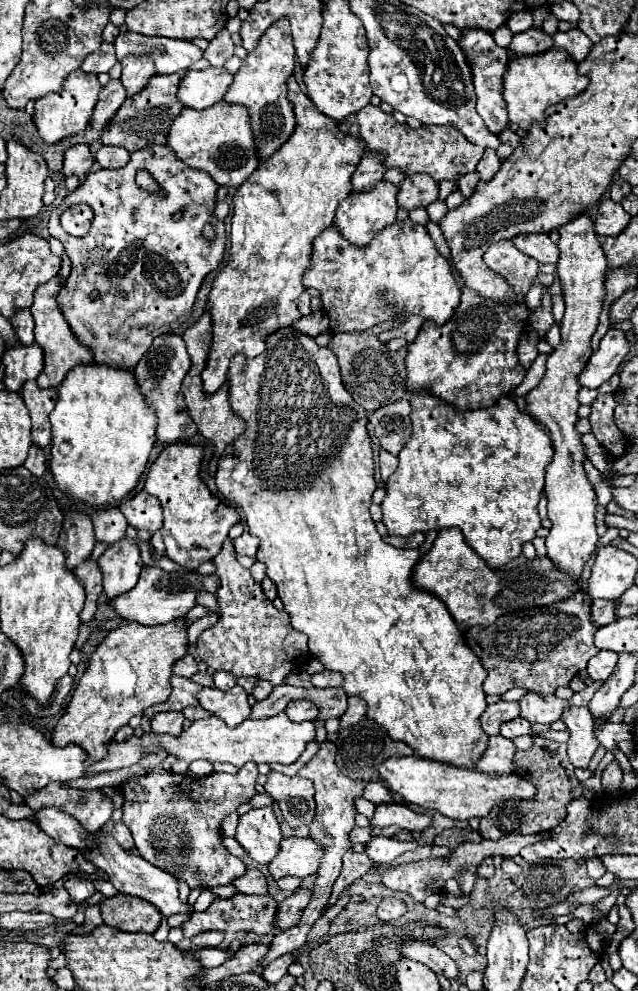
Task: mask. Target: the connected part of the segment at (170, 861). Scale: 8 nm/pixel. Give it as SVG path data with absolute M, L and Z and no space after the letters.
M166 753L144 757L140 765L146 769L146 775L132 777L120 787L124 795L122 821L132 831L140 857L176 879L184 879L190 889L230 885L246 873L246 865L222 845L220 825L226 815L256 795L256 763L246 763L236 775L212 773L192 779L160 769L162 759L166 759Z

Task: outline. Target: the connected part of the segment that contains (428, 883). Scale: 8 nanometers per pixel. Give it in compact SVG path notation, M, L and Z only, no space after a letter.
M504 835L496 841L480 841L480 843L462 843L458 845L456 849L452 849L446 857L442 859L434 859L434 857L428 857L428 859L422 859L422 861L416 861L416 863L404 863L404 865L398 865L394 869L378 869L378 867L372 867L372 871L376 871L382 879L382 883L392 889L392 891L404 891L408 895L412 895L414 901L418 903L424 903L424 899L432 893L446 893L446 881L448 879L454 879L460 871L470 871L470 873L476 873L478 867L482 865L484 859L488 857L504 857L504 859L510 859L510 857L516 857L520 853L522 847L530 845L538 841L538 835Z

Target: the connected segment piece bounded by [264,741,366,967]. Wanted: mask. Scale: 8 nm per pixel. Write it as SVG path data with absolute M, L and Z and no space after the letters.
M324 741L322 745L324 745L324 751L318 751L298 773L302 777L308 777L314 783L314 789L316 789L316 815L314 815L314 821L310 825L310 837L324 847L324 857L322 857L320 869L318 869L318 879L316 879L316 885L312 889L314 897L310 899L308 907L304 909L302 921L298 923L298 927L292 927L292 929L280 933L278 937L274 937L274 941L270 945L270 951L266 955L266 961L264 961L264 967L272 959L276 959L280 955L286 955L286 953L292 953L292 951L300 949L306 943L312 925L316 923L316 919L322 917L322 911L328 905L328 899L330 899L330 893L332 893L332 885L334 885L336 877L340 875L342 855L352 847L352 841L350 841L348 835L354 829L354 817L358 813L356 805L354 805L354 799L362 797L362 789L364 789L366 781L354 781L354 779L342 775L340 769L336 767L336 761L334 761L336 745L332 741Z

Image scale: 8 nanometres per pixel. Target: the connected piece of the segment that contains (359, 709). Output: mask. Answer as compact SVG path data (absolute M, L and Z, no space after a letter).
M348 697L348 709L340 719L340 727L356 725L364 717L366 717L366 703L360 697Z

